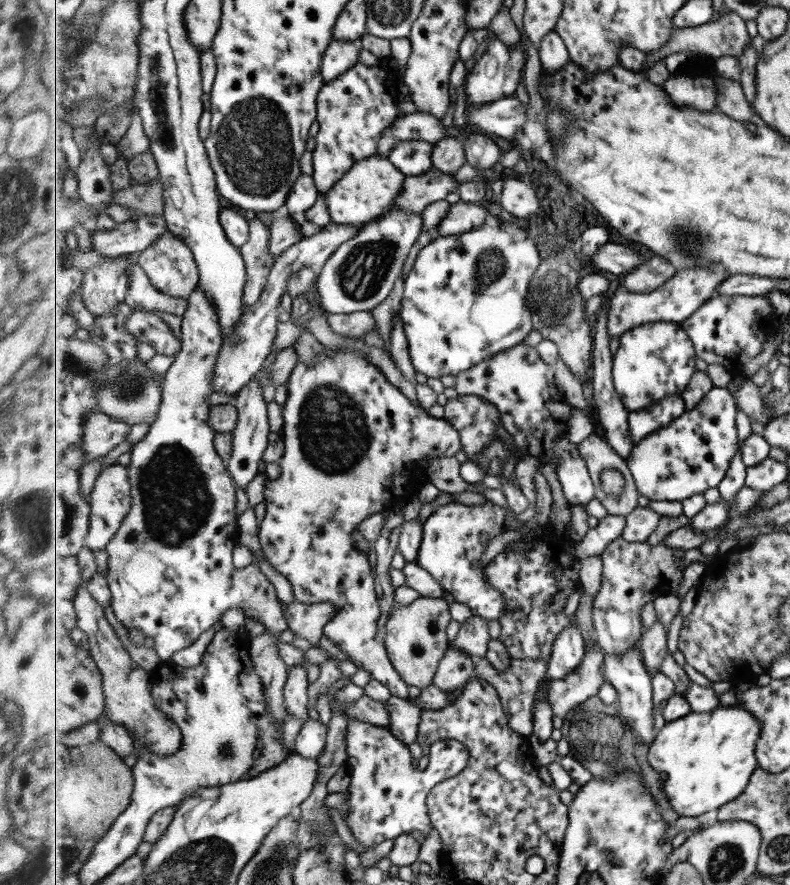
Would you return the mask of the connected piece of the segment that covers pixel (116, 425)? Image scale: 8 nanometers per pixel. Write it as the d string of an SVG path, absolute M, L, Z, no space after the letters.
M90 410L84 421L84 466L109 454L128 438L132 426L100 410Z

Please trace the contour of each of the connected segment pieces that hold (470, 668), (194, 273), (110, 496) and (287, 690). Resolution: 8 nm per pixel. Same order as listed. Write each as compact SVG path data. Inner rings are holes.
M452 645L446 656L441 660L440 669L436 671L436 678L433 681L435 686L441 690L455 690L471 678L474 678L477 665L475 659L463 651L453 649Z
M169 230L165 231L147 250L139 253L137 261L149 275L151 282L169 296L188 298L200 284L200 267L194 252L189 248L188 243L177 238Z
M111 464L102 470L89 498L90 505L92 506L92 514L90 517L90 534L86 547L91 551L93 549L106 549L112 542L115 534L121 529L125 518L132 509L130 486L131 481L127 466Z
M297 664L289 670L288 681L284 686L284 697L288 708L288 716L296 717L304 722L309 718L307 702L310 701L308 695L307 666Z

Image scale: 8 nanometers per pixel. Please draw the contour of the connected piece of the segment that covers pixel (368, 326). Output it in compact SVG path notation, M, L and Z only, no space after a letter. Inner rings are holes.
M371 311L352 312L351 314L330 314L327 322L331 331L345 338L362 338L368 332L378 330Z

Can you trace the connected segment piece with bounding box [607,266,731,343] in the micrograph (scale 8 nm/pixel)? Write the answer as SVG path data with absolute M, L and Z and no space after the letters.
M698 266L678 270L675 276L661 288L647 294L633 292L625 286L617 285L614 288L608 312L607 328L612 340L617 343L618 339L627 331L649 322L664 321L682 324L701 305L704 305L709 299L719 296L718 286L730 276L731 274L728 274L722 266L711 271Z

